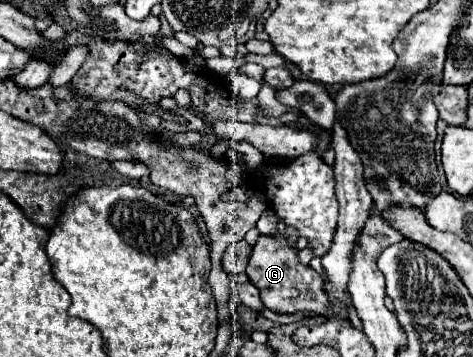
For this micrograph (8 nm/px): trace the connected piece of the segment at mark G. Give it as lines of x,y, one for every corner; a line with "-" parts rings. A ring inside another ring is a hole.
283,235
259,237
257,245
251,251
245,273
249,281
259,289
259,297
263,305
269,307
271,311
277,311
277,313
295,313
303,309
319,311
319,313
331,311
329,295
325,293
325,285
323,285
323,277
315,273
315,269
299,263
293,243
289,243

